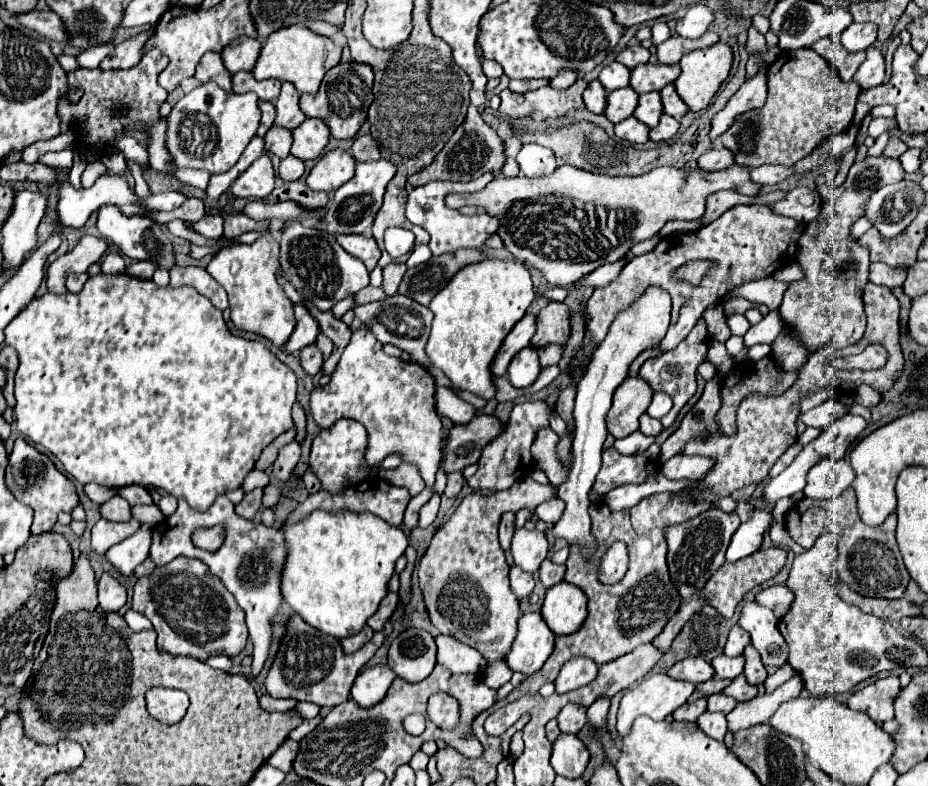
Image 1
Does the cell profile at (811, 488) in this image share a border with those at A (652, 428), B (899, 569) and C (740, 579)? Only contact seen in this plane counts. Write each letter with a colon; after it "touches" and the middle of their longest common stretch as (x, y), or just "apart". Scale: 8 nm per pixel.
A: apart
B: touches (826, 499)
C: apart

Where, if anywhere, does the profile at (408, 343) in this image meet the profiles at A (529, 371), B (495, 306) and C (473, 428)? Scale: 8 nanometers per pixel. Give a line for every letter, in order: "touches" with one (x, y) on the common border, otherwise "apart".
A: apart
B: touches (429, 336)
C: apart

